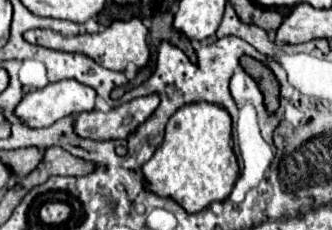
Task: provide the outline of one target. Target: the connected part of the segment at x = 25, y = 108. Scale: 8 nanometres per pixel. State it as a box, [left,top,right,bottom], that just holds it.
[16,80,96,128]

